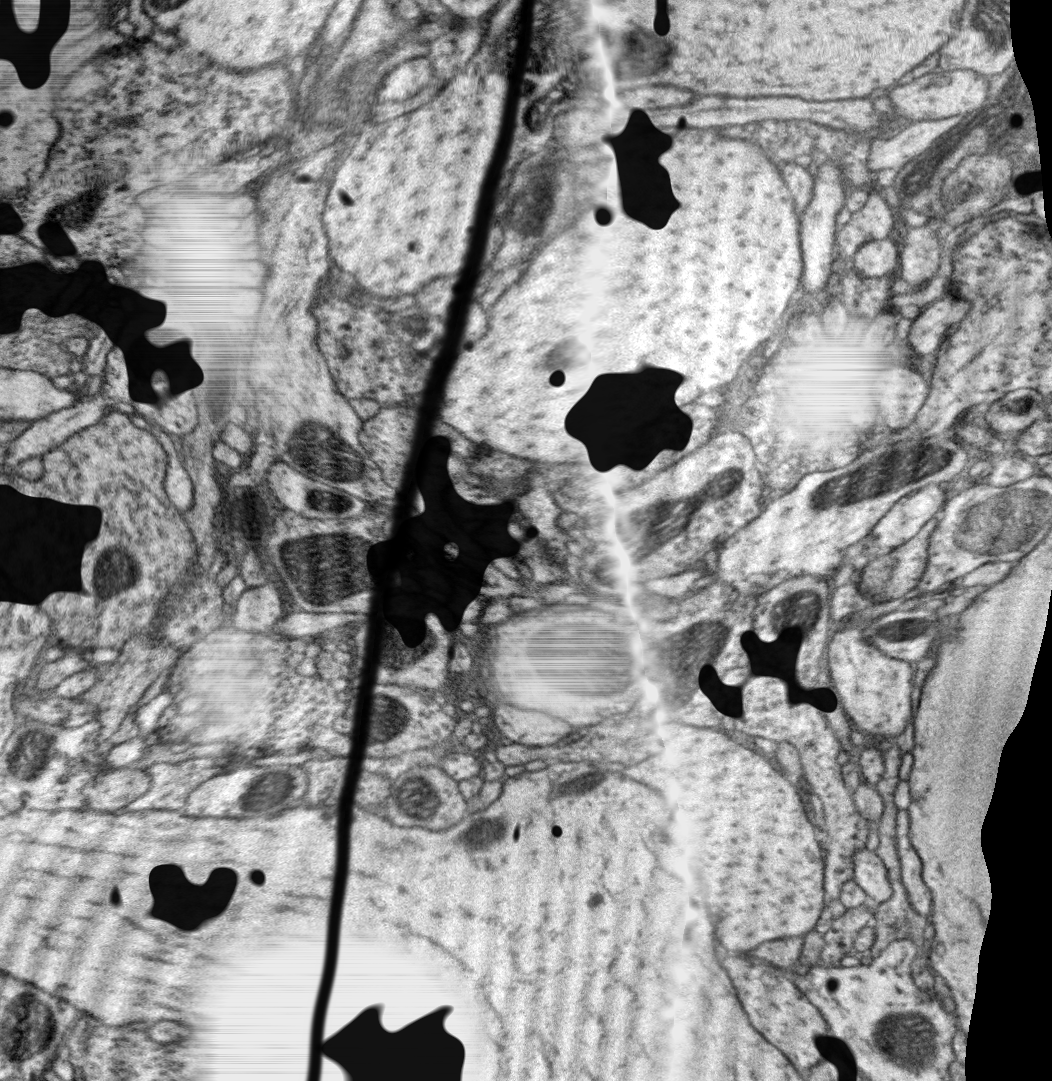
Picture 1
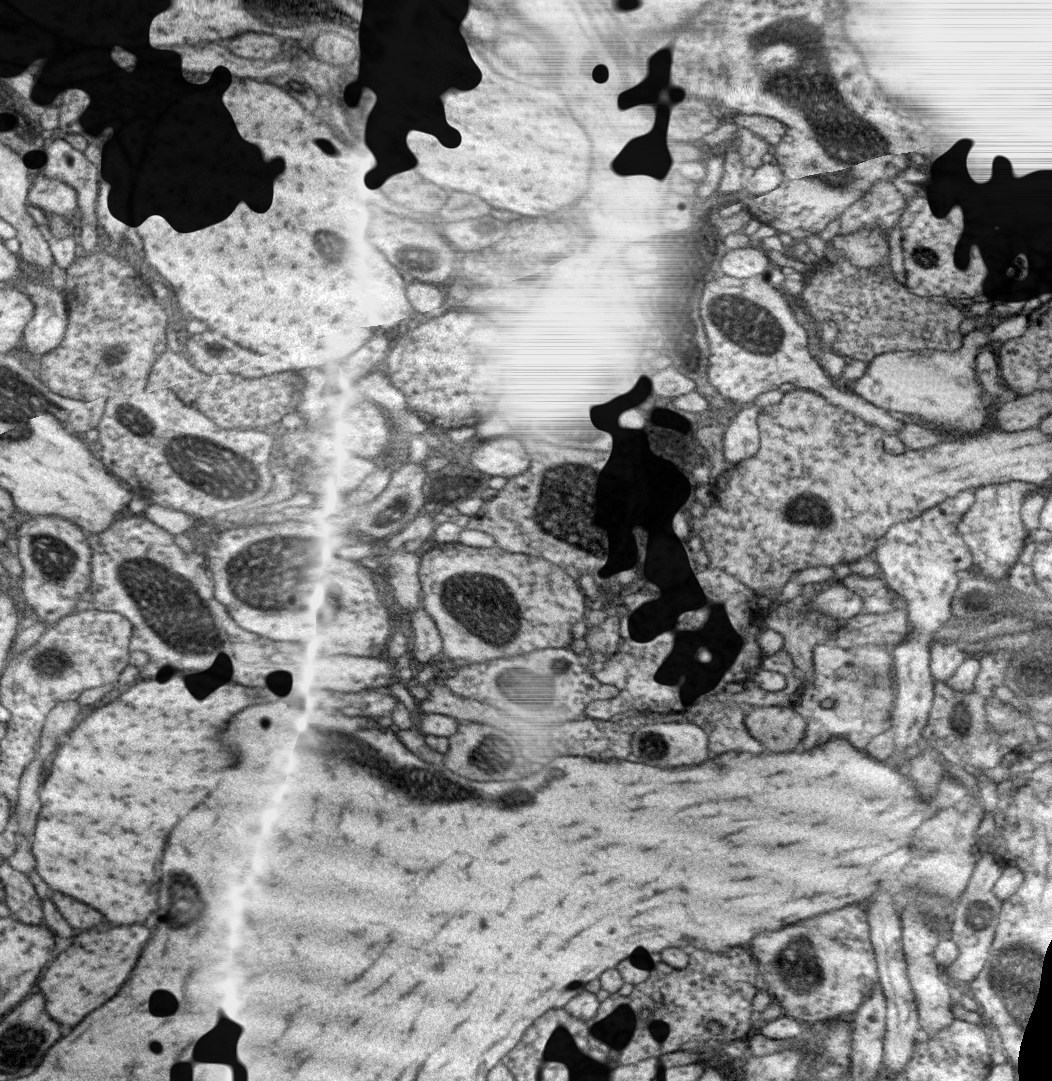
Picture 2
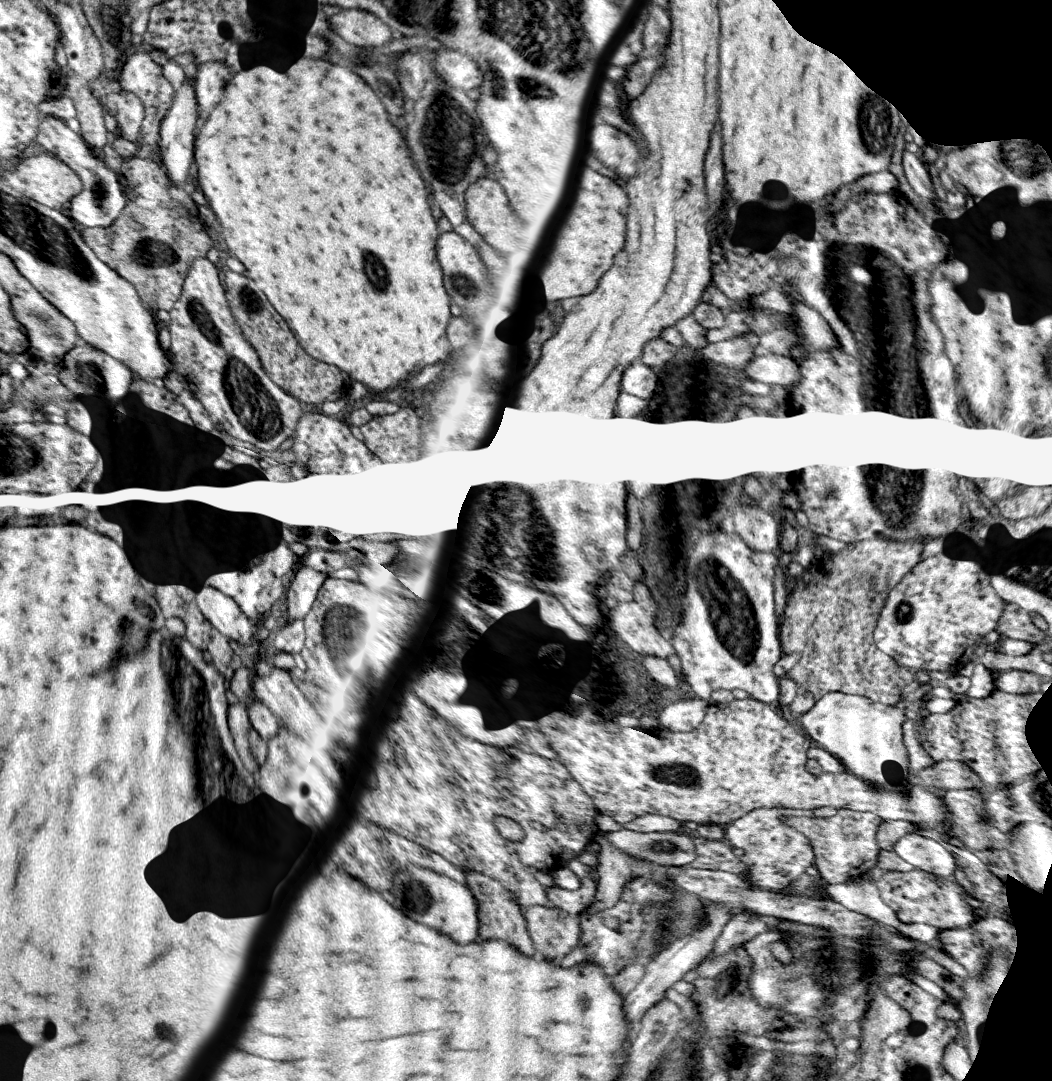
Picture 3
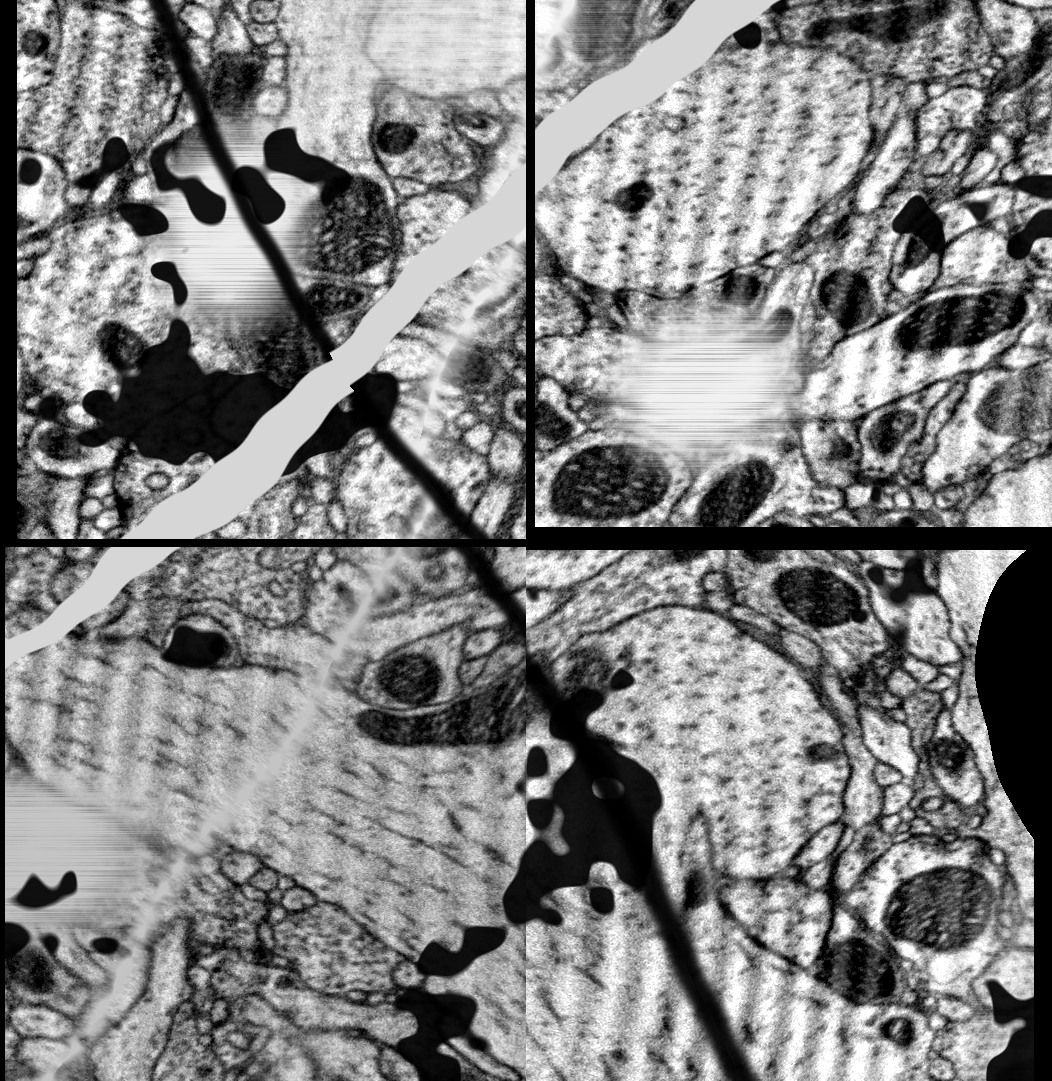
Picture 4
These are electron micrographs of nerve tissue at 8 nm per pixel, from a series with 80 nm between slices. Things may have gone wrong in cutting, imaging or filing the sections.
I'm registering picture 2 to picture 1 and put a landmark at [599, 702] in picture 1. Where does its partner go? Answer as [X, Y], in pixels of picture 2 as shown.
[278, 618]

